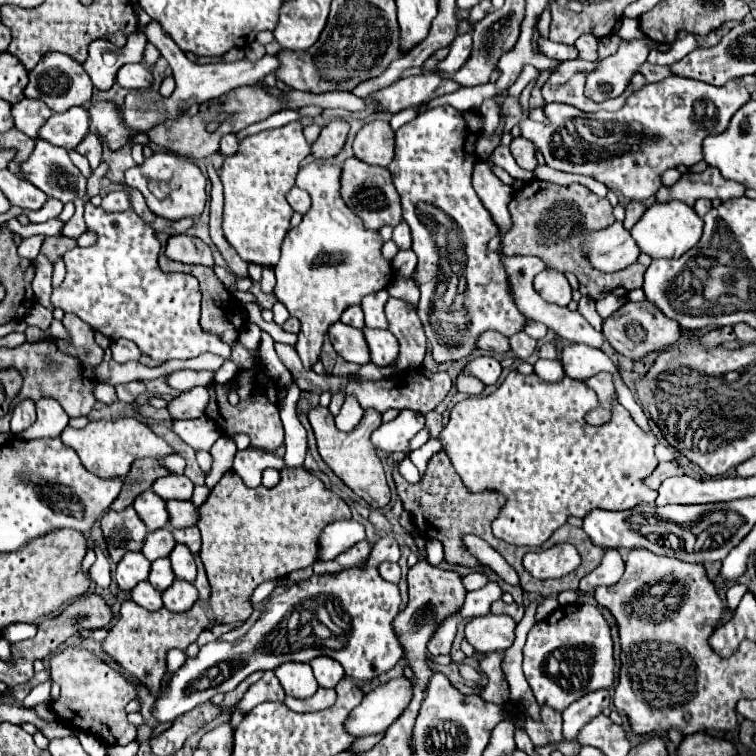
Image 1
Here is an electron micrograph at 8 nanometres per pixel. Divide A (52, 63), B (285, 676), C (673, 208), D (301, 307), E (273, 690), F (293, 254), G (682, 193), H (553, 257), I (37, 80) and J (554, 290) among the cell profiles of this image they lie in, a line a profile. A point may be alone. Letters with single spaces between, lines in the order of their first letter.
A I
B
C
D F
E
G
H
J

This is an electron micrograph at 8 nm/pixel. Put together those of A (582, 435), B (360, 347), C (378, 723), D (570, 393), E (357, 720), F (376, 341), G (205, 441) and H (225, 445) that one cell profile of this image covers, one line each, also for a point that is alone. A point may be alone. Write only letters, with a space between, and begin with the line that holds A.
A D
B
C E
F
G
H

